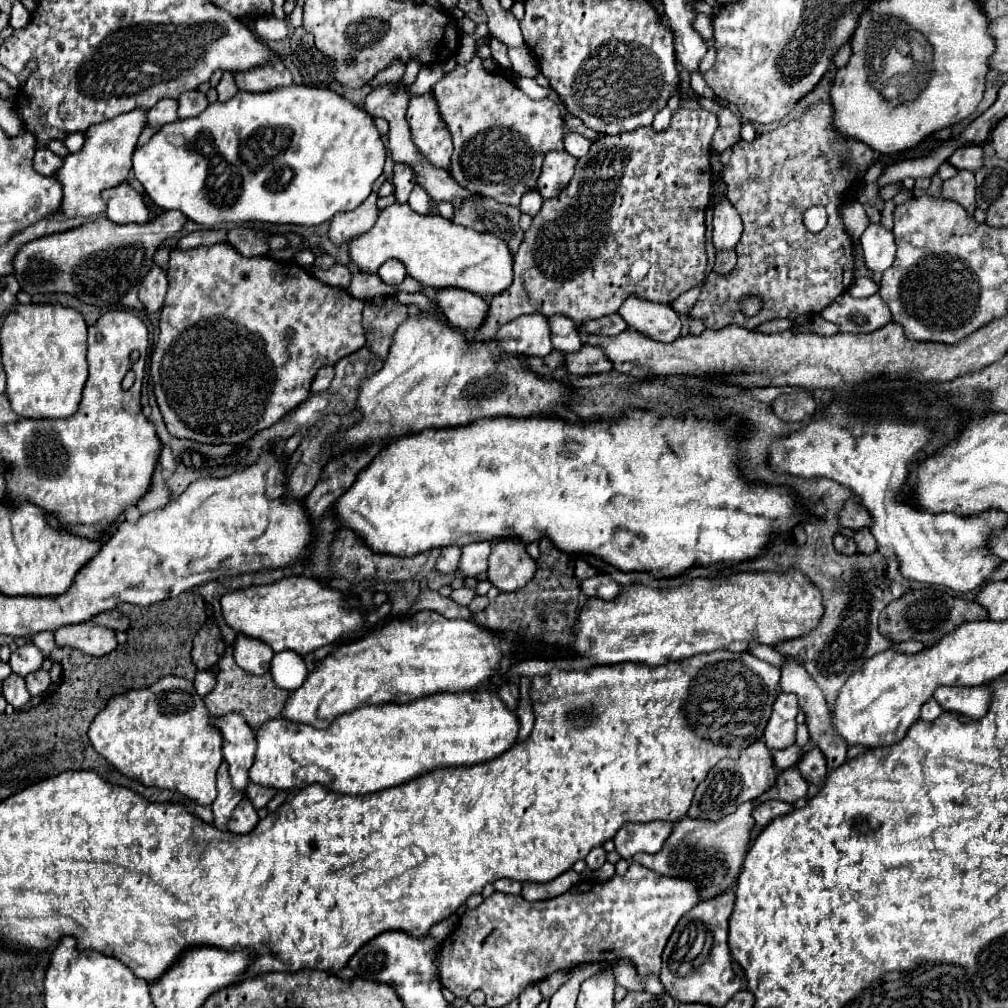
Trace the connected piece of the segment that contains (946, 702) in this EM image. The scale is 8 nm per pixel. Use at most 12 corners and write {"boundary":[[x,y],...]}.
{"boundary":[[989,683],[941,687],[933,699],[945,711],[979,719],[989,711]]}

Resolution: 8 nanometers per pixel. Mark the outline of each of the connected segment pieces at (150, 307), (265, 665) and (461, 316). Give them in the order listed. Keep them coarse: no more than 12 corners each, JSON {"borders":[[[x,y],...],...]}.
{"borders":[[[157,265],[141,283],[147,313],[163,307],[167,277]],[[237,635],[235,663],[253,675],[267,673],[273,649]],[[437,289],[437,305],[453,325],[477,331],[487,313],[479,295]]]}

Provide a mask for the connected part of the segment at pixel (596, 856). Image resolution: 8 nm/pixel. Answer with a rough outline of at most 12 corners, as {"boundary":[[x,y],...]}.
{"boundary":[[603,847],[591,849],[587,867],[597,869],[607,861]]}

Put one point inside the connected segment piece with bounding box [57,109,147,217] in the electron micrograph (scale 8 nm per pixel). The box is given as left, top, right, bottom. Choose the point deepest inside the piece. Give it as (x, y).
(105, 161)

